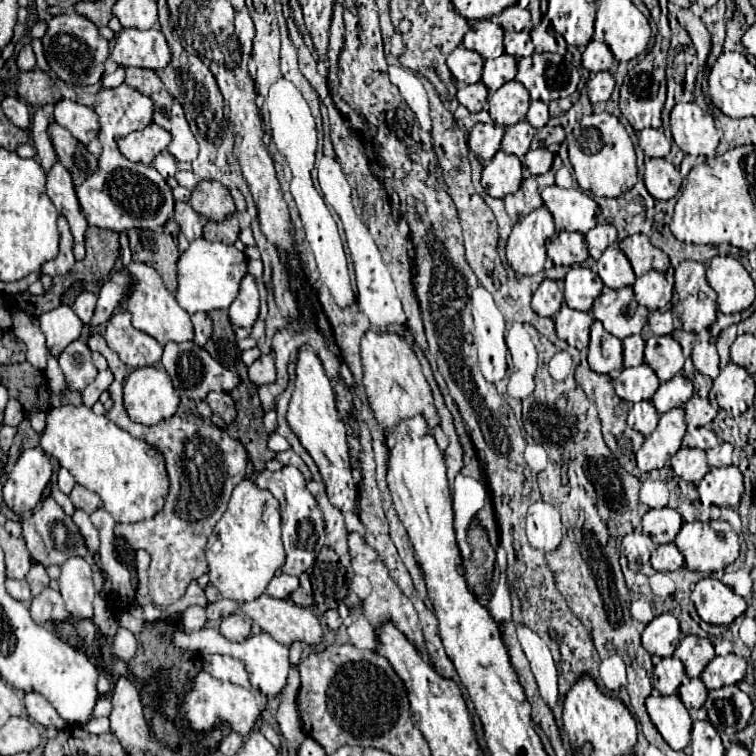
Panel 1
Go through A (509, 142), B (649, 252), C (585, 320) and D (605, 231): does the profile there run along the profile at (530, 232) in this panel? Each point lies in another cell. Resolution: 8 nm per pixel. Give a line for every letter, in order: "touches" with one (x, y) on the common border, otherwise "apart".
A: apart
B: apart
C: apart
D: apart

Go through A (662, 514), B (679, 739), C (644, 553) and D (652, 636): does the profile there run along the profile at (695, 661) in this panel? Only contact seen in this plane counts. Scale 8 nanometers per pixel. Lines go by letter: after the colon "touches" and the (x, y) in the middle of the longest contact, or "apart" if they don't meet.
A: apart
B: apart
C: apart
D: touches (676, 647)

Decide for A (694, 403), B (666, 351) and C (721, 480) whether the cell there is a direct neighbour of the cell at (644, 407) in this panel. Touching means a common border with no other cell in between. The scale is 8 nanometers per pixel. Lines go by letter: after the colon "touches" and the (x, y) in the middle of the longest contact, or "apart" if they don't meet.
A: apart
B: apart
C: apart

